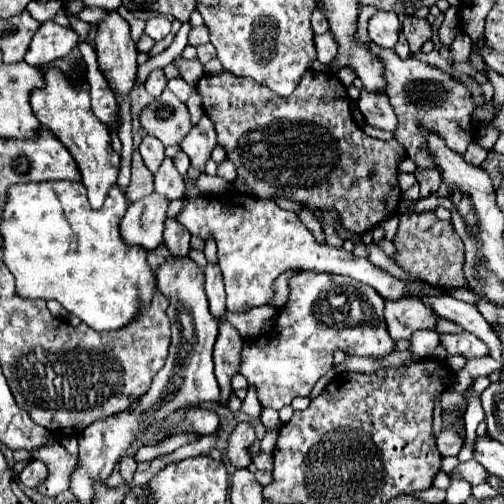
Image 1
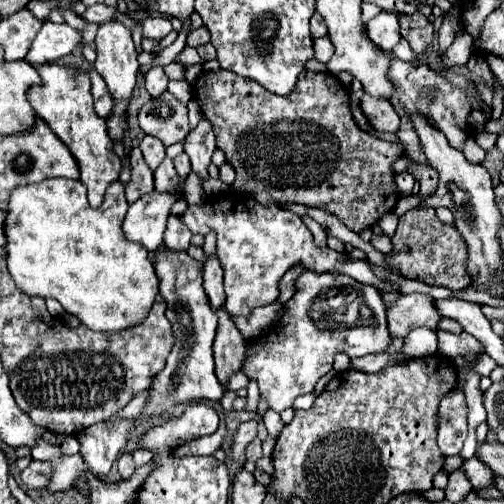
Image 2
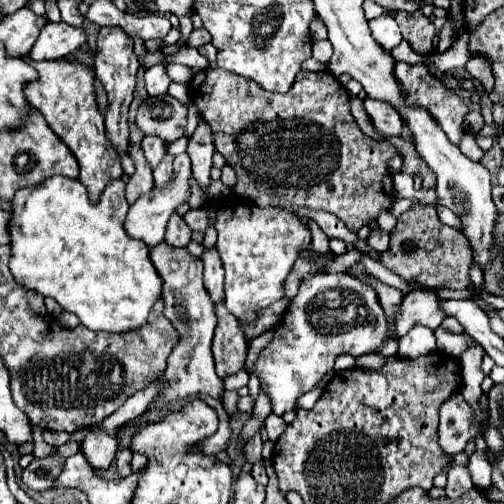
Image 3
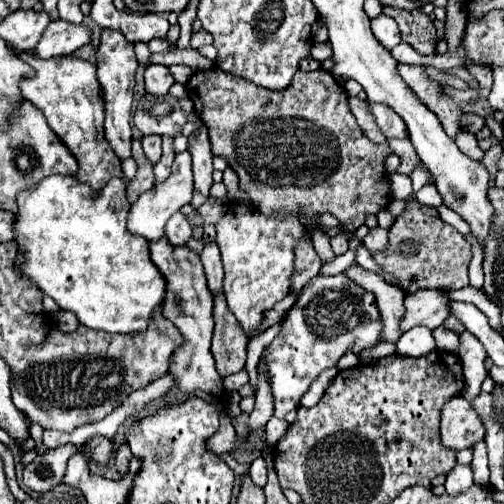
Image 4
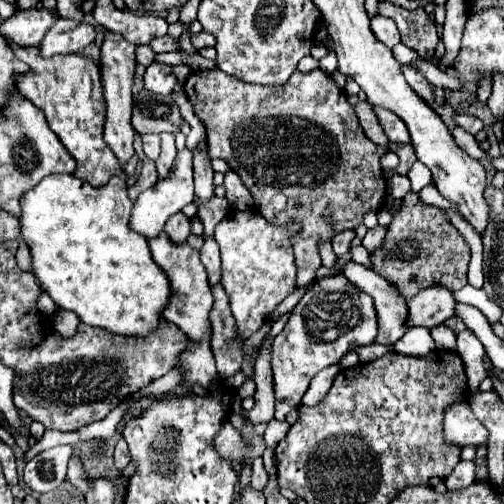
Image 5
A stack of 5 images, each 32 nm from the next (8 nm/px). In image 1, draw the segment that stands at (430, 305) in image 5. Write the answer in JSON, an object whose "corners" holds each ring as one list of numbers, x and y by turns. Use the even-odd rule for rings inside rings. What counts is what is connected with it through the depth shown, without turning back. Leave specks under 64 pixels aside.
{"corners":[[404,296,402,300,386,302,386,328,394,340,410,338,414,330,436,330,436,312,424,304,420,296]]}

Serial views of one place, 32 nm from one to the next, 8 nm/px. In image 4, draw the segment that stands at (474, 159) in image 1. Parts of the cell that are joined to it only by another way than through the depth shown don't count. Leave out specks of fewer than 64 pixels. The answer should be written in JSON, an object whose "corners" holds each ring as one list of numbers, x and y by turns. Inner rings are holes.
{"corners":[[462,130,462,132,456,134,456,144,458,144,458,148,460,148,466,156,470,156,472,160,482,160,482,158,484,158,484,152,478,148,478,142,476,142,474,134,470,134,470,132,466,132,466,130]]}

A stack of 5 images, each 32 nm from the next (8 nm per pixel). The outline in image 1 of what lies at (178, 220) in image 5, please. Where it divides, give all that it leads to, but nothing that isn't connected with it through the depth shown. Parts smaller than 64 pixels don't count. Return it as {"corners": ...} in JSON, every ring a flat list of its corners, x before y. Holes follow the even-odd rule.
{"corners":[[168,218,164,228,164,244,174,256,188,256,190,232,182,224,178,224,174,218]]}

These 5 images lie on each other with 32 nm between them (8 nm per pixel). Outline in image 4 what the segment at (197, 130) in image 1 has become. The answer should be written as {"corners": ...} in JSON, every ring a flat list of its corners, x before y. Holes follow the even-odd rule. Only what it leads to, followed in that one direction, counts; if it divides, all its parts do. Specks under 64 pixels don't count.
{"corners":[[202,128,194,144,188,148,192,154,192,170,194,170,194,188,202,196,210,196,212,188,212,152,208,142,208,132]]}

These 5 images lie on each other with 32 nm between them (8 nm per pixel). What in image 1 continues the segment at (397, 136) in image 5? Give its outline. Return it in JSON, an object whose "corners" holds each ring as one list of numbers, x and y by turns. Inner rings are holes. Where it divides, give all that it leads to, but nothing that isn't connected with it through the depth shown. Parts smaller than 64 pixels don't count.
{"corners":[[362,90,362,96,358,100,358,108,370,126,380,128,380,130,388,130,388,132,396,130,398,120,396,120,396,114,394,114,386,96,376,96,376,94]]}

